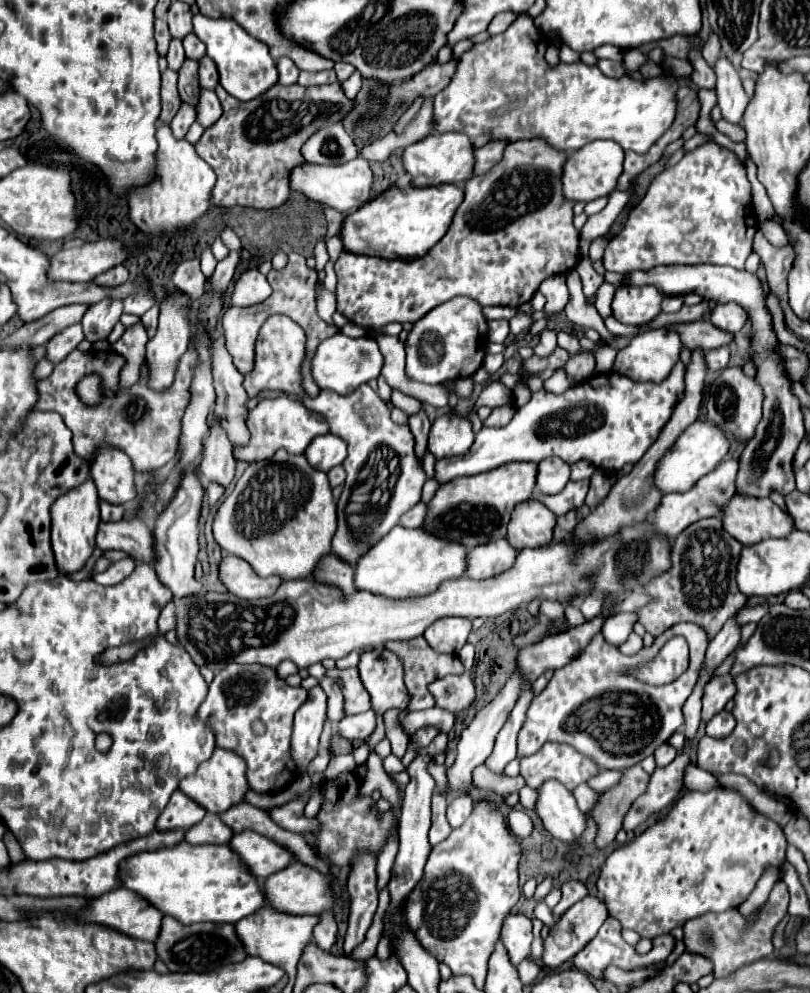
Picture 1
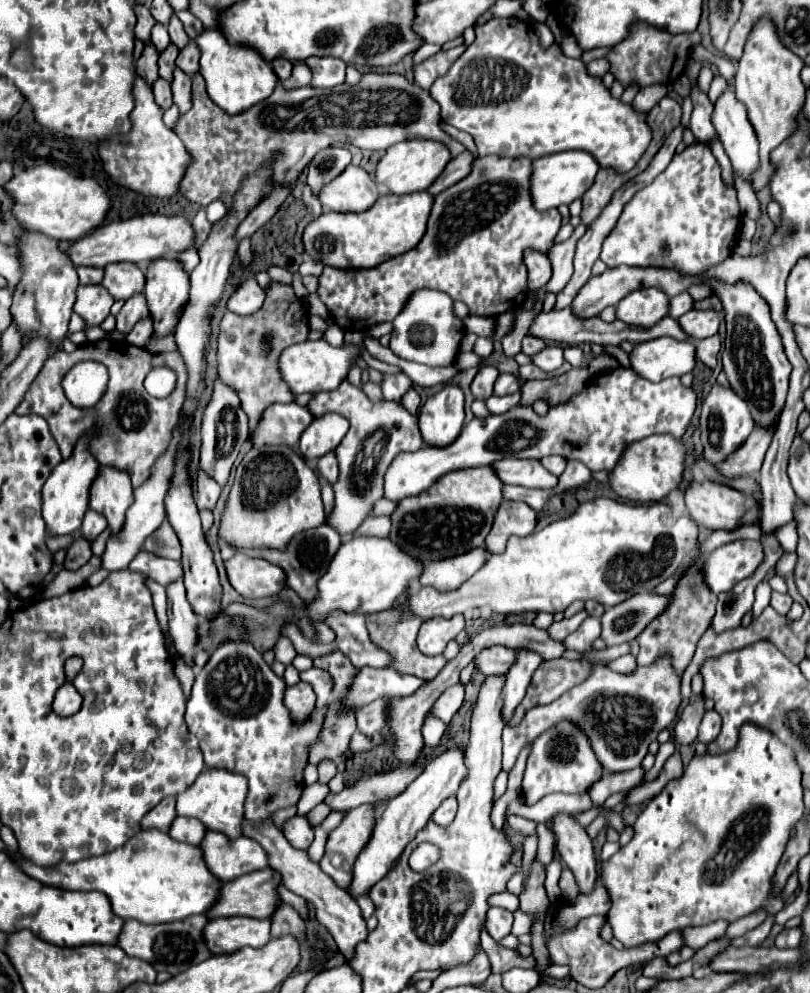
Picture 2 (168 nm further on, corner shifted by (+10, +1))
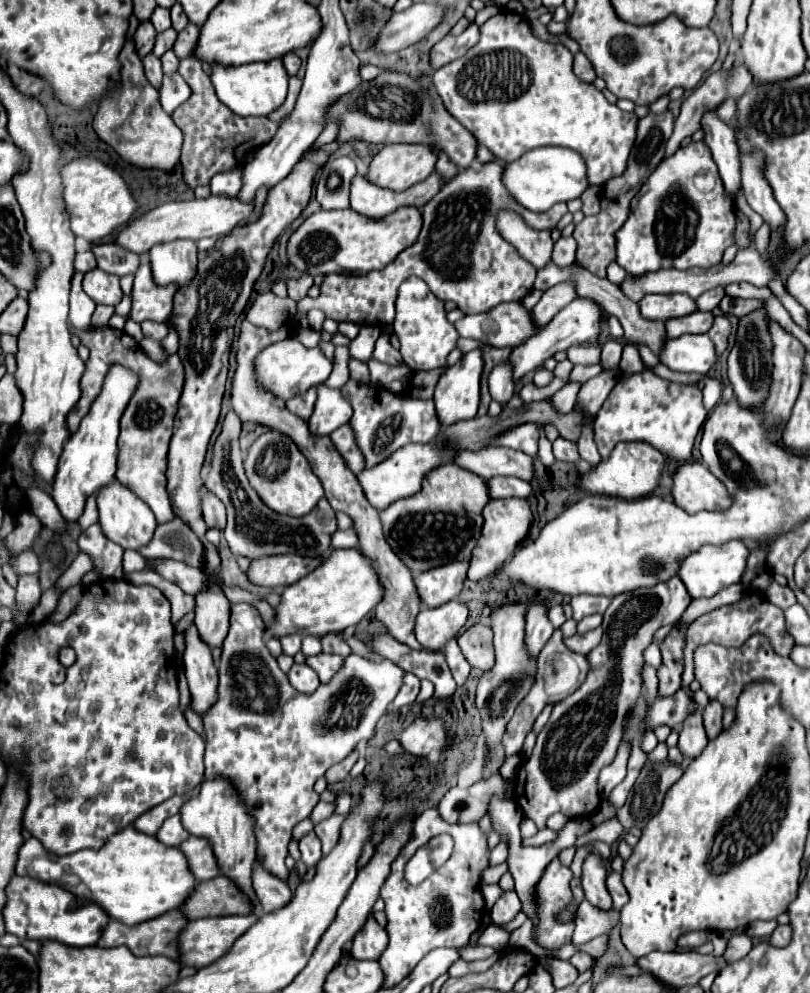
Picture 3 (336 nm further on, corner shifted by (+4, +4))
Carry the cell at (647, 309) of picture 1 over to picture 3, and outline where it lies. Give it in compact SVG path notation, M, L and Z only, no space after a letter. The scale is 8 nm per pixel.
M684 293L678 295L646 295L640 301L640 313L646 319L672 319L672 317L684 317L694 313L696 301L692 297L686 297Z

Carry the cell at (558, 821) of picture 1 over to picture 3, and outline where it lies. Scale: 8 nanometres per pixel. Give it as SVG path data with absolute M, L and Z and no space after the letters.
M598 855L586 857L586 861L582 865L582 887L584 887L586 899L594 907L598 907L602 911L612 911L610 893L606 889L606 869Z

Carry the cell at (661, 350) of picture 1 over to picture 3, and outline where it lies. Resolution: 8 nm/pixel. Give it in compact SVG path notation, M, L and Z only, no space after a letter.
M682 335L678 339L666 339L660 361L674 371L708 373L718 355L708 335Z

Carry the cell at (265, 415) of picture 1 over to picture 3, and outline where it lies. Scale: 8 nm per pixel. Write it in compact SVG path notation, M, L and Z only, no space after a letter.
M308 389L306 393L302 393L302 395L292 397L290 401L286 401L286 407L288 407L294 415L304 417L304 419L310 419L312 409L314 409L314 401L316 401L316 389Z

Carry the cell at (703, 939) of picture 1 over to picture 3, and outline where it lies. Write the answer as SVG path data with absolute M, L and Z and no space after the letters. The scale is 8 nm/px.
M738 933L728 939L728 949L726 949L724 957L728 963L734 963L734 961L746 957L750 949L752 949L752 939L746 933Z

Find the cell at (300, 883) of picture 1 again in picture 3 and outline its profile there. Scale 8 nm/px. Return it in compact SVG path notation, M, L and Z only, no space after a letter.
M224 875L210 881L198 883L194 893L186 899L182 907L188 921L218 915L248 915L252 911L250 901L240 893L240 889Z

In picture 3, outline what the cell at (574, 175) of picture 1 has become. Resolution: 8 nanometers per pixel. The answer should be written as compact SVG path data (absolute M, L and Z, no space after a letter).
M538 147L530 149L518 161L504 163L502 183L506 183L510 197L514 197L514 201L518 201L524 209L548 211L554 203L578 199L586 191L586 163L576 151L564 147Z

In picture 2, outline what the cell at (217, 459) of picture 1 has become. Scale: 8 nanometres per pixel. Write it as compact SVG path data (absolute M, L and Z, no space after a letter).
M198 466L198 476L196 476L196 504L198 504L198 508L212 510L218 502L220 490L222 490L220 484L216 484L216 480L212 480L212 476L208 476Z

